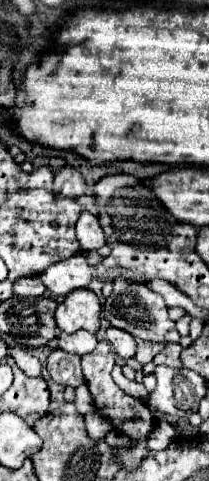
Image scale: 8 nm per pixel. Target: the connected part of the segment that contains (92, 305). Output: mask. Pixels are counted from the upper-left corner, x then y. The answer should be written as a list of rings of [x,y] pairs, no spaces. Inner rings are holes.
[[[78,288],[58,304],[54,318],[64,332],[76,332],[80,328],[96,332],[100,328],[100,300],[90,288]]]

